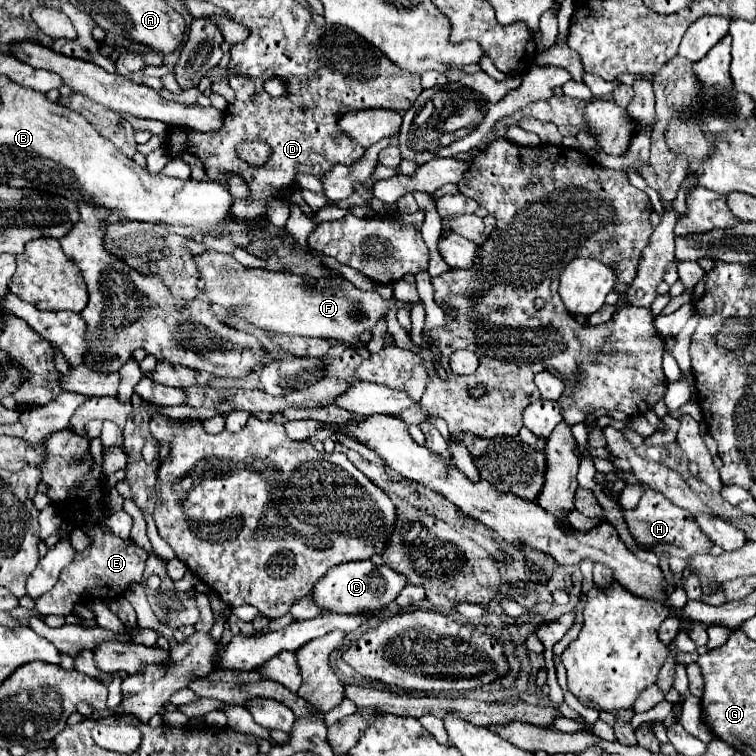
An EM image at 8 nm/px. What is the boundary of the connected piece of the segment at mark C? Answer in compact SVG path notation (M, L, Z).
M351 561L351 563L341 563L335 565L315 587L311 589L311 601L321 609L321 611L339 611L353 615L355 611L383 611L399 591L407 585L407 579L387 565L373 565L371 561Z

